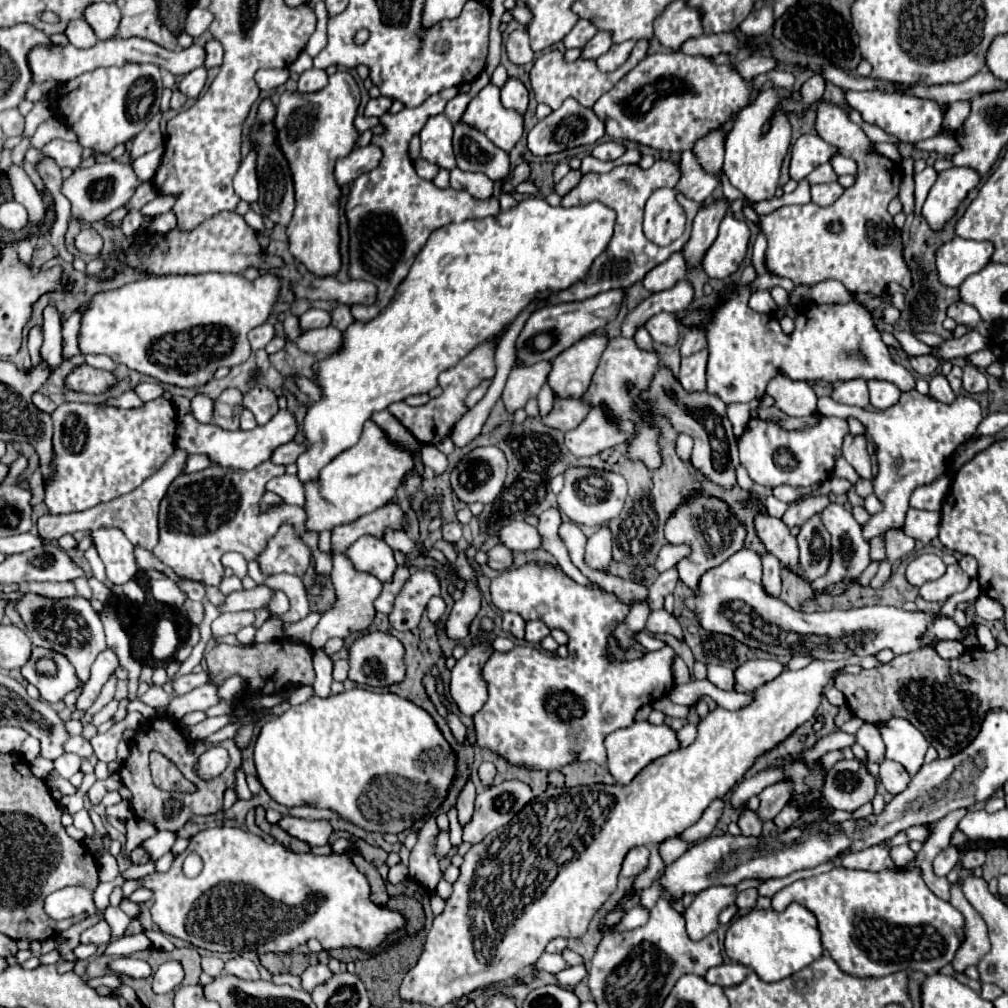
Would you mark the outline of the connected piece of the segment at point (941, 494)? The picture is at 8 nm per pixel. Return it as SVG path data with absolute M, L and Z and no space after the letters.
M941 476L937 482L929 484L929 486L921 486L911 494L911 508L917 510L941 510L941 502L949 490L949 476Z

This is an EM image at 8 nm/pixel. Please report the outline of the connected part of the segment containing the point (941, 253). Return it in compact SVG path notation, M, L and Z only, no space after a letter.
M955 236L937 250L941 282L945 286L961 286L967 276L989 264L993 250L995 246L989 240L965 240Z

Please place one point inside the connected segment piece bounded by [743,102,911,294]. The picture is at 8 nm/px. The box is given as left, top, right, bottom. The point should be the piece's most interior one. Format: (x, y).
(866, 255)

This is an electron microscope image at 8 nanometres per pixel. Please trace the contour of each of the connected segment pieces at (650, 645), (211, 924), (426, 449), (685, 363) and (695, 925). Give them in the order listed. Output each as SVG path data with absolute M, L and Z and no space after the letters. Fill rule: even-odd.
M633 634L635 636L635 642L637 644L641 644L645 650L659 650L659 648L663 648L665 646L665 642L661 642L661 640L655 640L653 636L649 636L649 634Z
M217 826L203 830L191 838L189 848L175 856L171 868L165 874L153 872L141 878L143 888L153 892L151 916L161 932L177 936L191 942L197 948L211 952L291 952L293 948L315 938L323 944L325 950L333 948L359 948L363 952L377 950L389 934L405 930L407 920L399 910L389 906L379 906L371 900L371 886L367 878L353 866L351 858L359 854L355 842L341 852L329 856L315 854L297 854L285 848L279 842L265 842L261 836L251 834L241 828ZM189 852L195 852L203 858L203 870L195 878L187 878L181 870L183 860Z
M423 444L423 446L421 446L421 454L423 454L423 456L421 456L421 458L423 458L423 464L429 466L435 474L445 472L445 468L447 468L447 456L441 454L435 446Z
M701 350L697 354L691 354L689 358L681 360L679 370L679 382L685 392L703 392L705 382L705 368L707 368L707 350Z
M709 886L701 890L693 904L683 912L687 922L687 934L691 940L701 940L709 932L713 932L719 922L717 916L721 910L731 906L737 898L737 890L733 886Z

